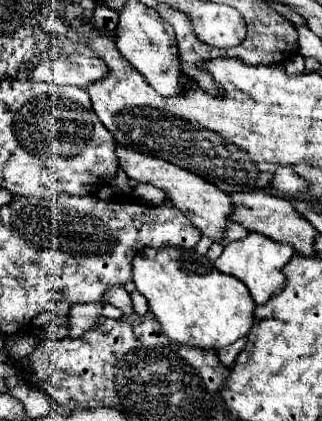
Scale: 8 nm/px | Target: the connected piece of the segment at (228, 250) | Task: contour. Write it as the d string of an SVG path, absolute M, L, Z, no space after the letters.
M251 232L243 240L227 242L223 254L213 264L219 272L239 278L249 288L249 292L257 304L265 304L273 292L283 288L285 276L281 274L281 268L293 258L293 254L295 254L295 250L291 246L273 242L271 238L267 238L259 232Z

